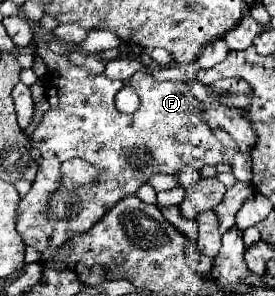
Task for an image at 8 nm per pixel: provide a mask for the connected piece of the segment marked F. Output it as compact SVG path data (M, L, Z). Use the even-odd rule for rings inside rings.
M45 41L37 43L37 53L49 69L47 101L51 103L51 109L43 115L41 125L31 135L35 149L41 151L41 169L29 193L19 203L17 231L23 235L25 245L35 247L41 253L65 245L75 233L89 231L119 199L135 195L135 191L147 183L149 175L177 175L187 163L193 163L195 167L229 163L237 181L251 183L251 155L223 147L213 137L209 125L193 111L197 101L185 81L155 81L145 69L137 71L127 81L113 81L73 65L65 55L53 53ZM121 87L131 87L139 97L141 105L131 115L121 113L115 107L115 95ZM179 127L188 128L187 132L192 136L189 143L183 143L183 135L177 132ZM69 159L89 161L99 169L99 181L93 187L95 195L81 201L81 211L75 219L53 221L49 201L61 177L61 163Z

